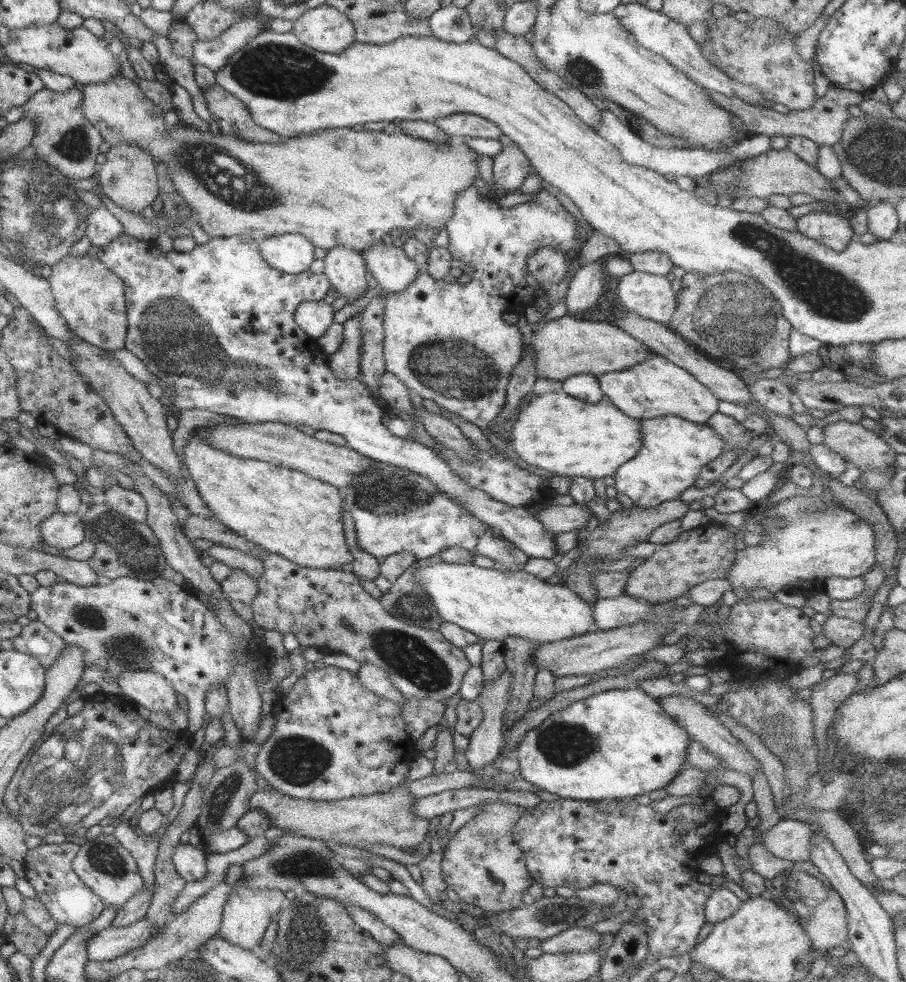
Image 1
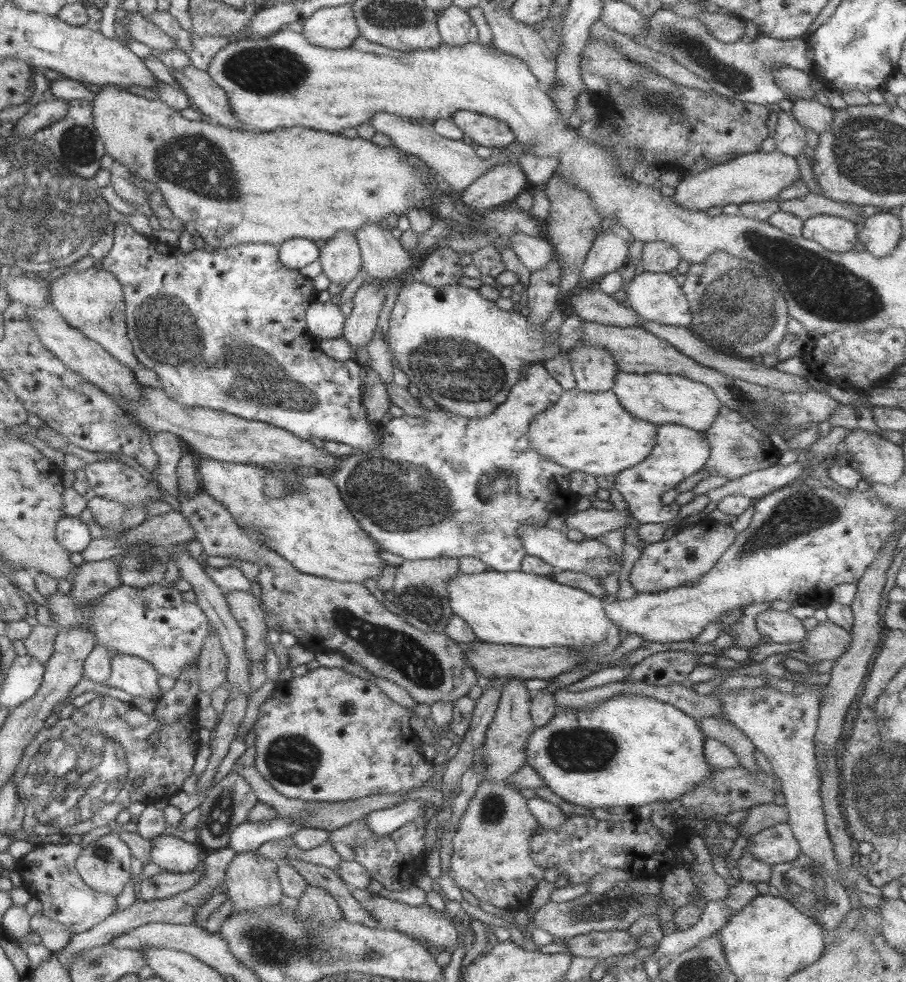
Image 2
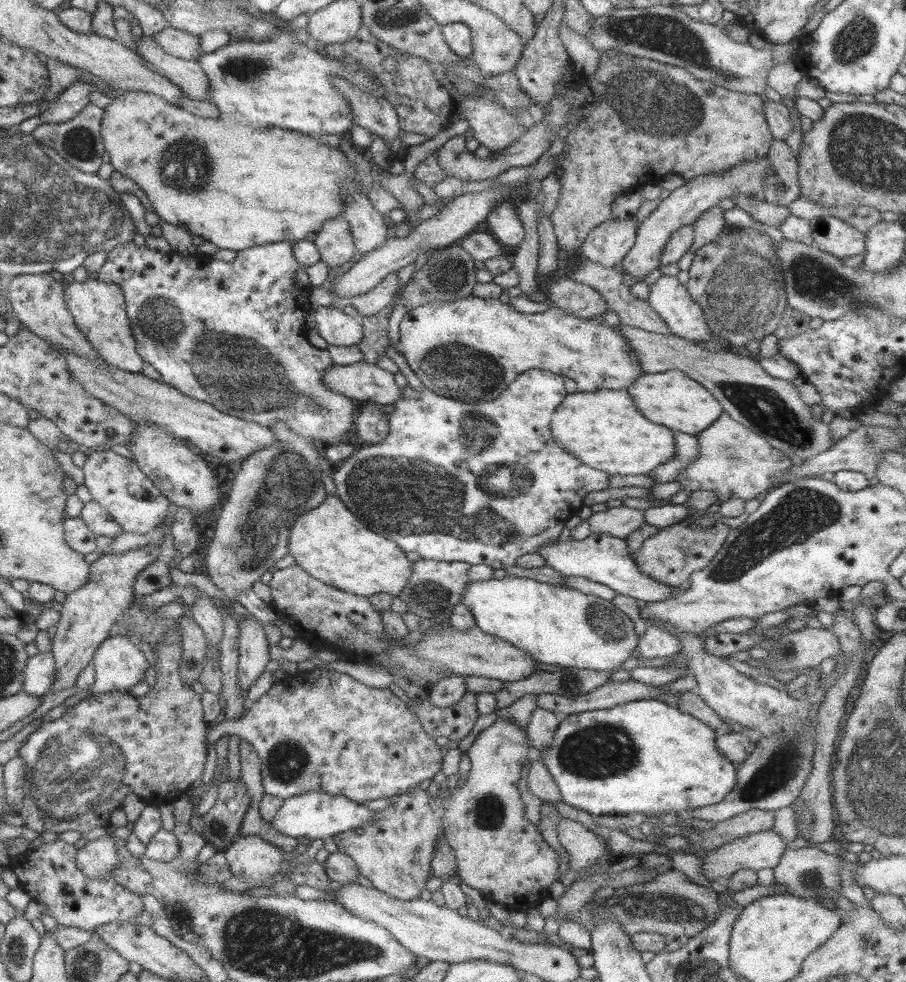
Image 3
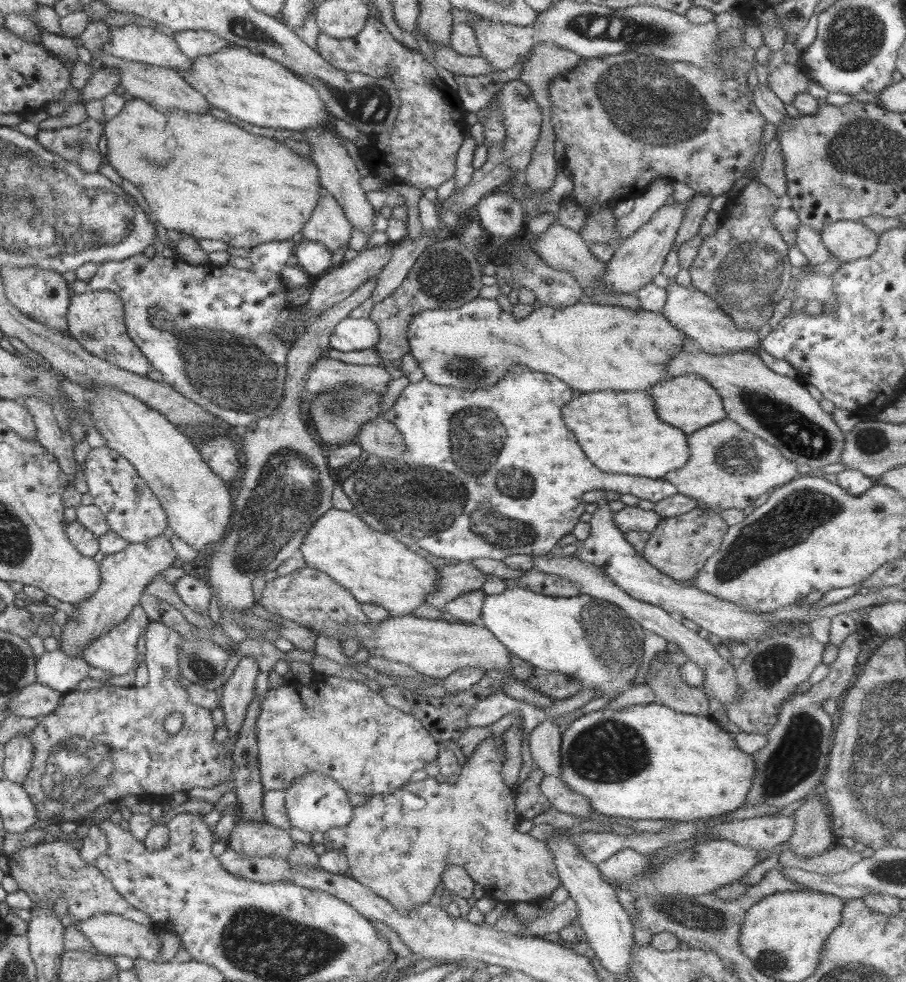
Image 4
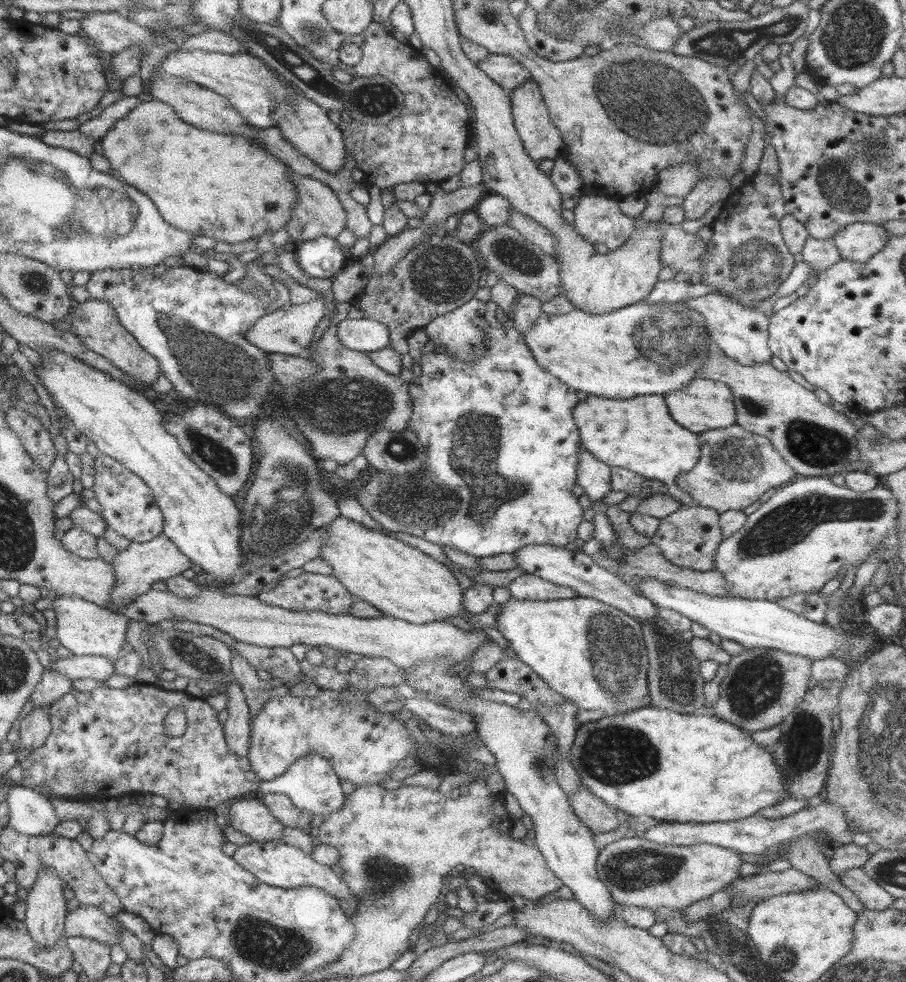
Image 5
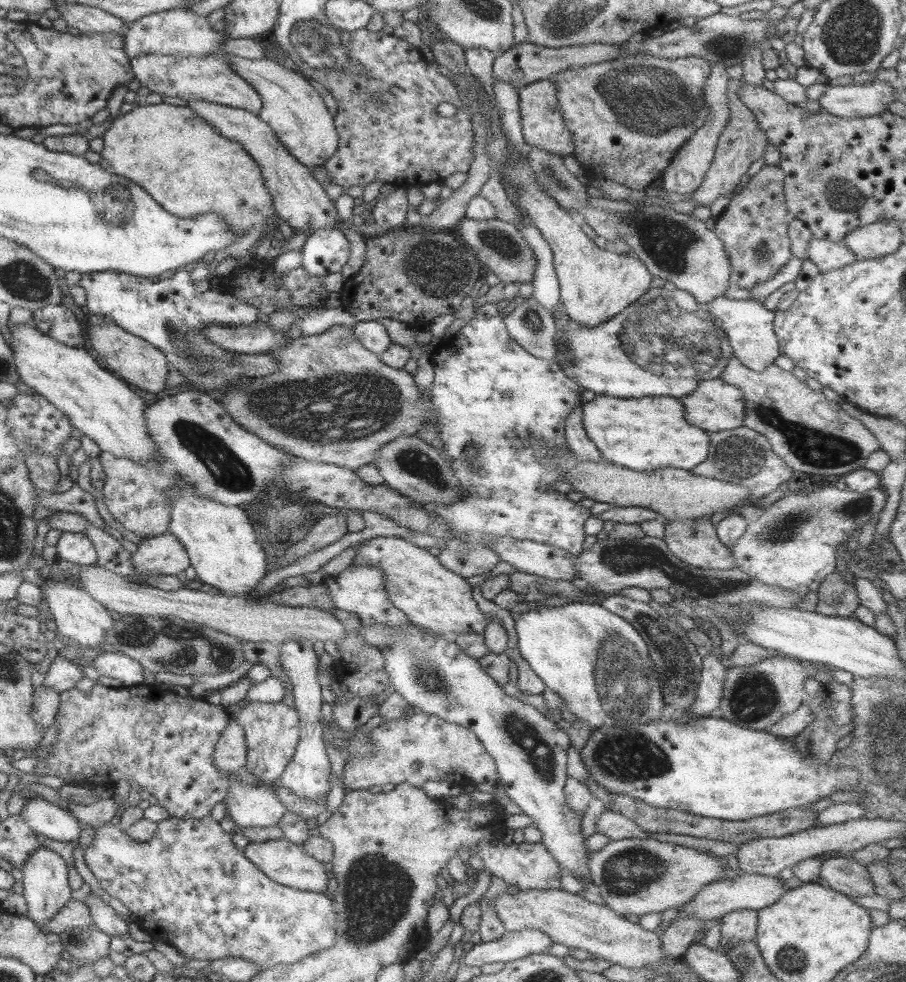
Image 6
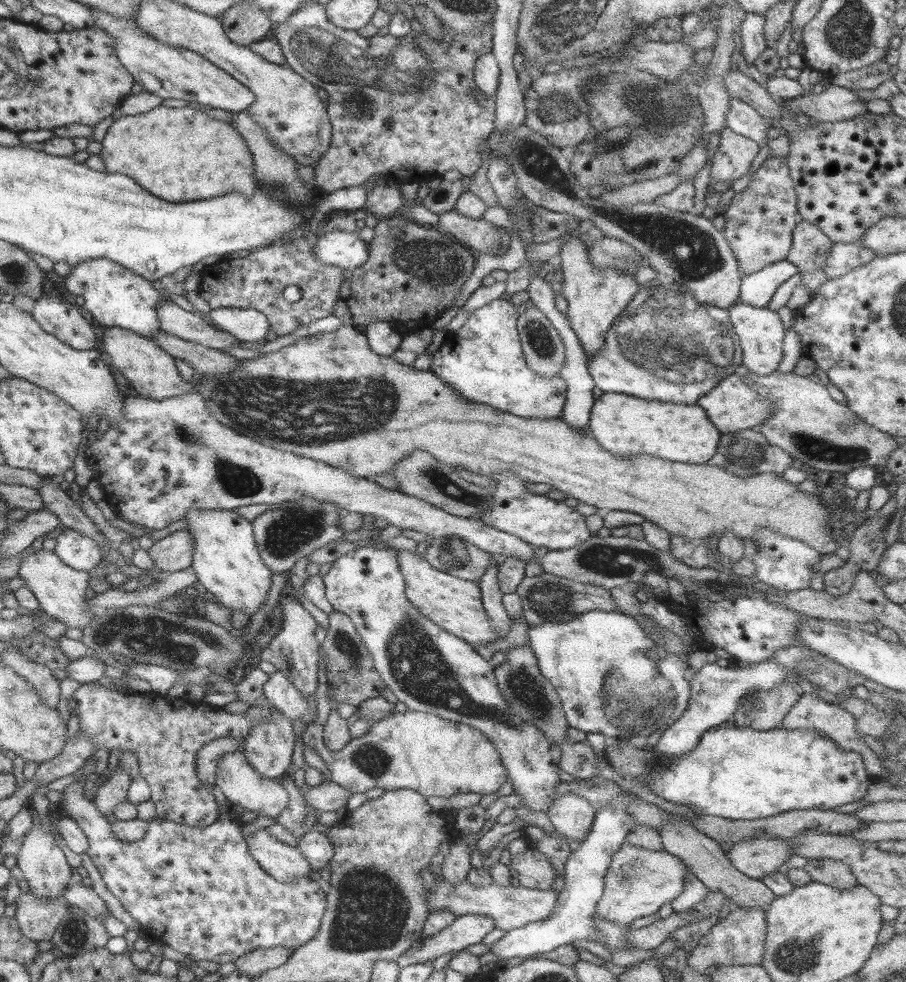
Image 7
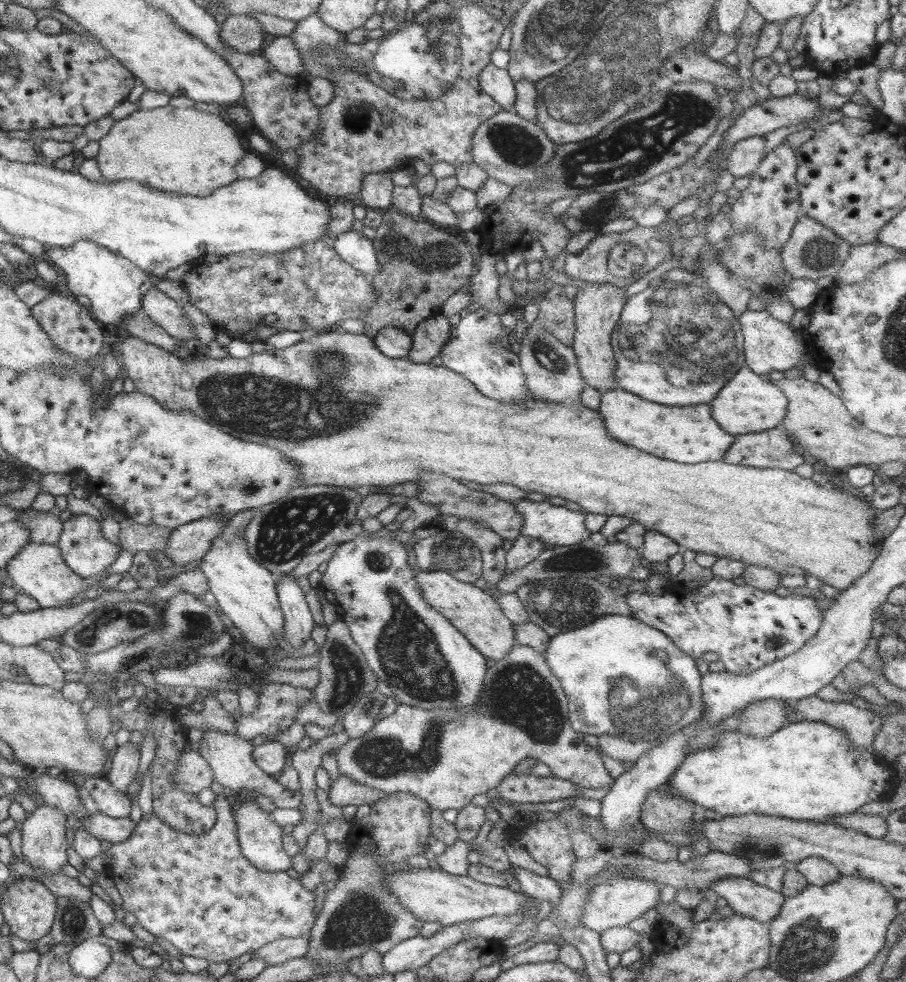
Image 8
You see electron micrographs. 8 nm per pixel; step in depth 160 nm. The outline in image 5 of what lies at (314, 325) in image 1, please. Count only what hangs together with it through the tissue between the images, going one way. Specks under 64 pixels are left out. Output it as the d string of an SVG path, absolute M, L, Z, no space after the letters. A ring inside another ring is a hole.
M345 318L337 326L336 334L342 346L370 352L389 346L389 330L385 324L374 319Z

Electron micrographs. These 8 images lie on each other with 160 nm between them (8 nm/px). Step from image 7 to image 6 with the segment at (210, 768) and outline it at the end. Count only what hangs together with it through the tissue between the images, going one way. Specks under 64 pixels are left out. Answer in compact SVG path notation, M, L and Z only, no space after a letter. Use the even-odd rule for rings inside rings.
M231 719L214 747L213 763L224 772L237 772L245 766L247 746L243 728Z

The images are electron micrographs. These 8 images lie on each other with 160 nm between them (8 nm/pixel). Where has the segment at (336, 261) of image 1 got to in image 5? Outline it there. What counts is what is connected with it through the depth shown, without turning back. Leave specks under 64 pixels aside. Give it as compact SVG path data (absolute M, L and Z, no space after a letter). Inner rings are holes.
M294 172L291 174L291 181L298 195L290 220L285 226L287 238L307 241L326 235L335 239L342 230L347 228L346 211L337 195L325 183Z

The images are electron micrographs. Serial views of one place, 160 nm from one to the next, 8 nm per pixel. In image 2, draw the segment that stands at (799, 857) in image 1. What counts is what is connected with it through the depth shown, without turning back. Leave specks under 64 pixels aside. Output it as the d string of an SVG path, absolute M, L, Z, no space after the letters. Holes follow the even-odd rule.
M787 822L765 828L751 835L748 841L745 852L751 852L754 860L770 866L792 862L801 853L801 846Z

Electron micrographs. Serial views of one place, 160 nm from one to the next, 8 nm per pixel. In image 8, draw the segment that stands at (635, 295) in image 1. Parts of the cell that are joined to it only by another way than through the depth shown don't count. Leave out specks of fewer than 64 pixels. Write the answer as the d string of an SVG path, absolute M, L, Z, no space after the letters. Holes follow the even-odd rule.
M746 310L740 318L741 335L743 336L744 362L756 374L768 376L772 370L784 372L798 366L803 372L806 381L818 383L821 371L815 365L811 365L803 354L805 354L806 344L803 338L798 338L794 329L785 322L774 318L765 310Z

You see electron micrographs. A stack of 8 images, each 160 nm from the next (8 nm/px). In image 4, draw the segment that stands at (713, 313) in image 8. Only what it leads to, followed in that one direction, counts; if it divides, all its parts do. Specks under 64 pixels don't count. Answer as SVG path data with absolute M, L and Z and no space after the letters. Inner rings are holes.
M479 296L458 308L450 310L423 310L411 320L410 326L407 328L410 353L413 354L419 367L422 368L425 377L430 379L430 382L436 384L436 386L452 386L452 388L468 390L468 392L474 392L476 388L490 388L490 386L494 386L494 384L498 382L498 379L501 379L507 373L507 370L514 365L524 365L541 373L553 374L556 378L563 380L563 382L568 384L572 389L576 389L581 393L592 393L594 390L614 390L615 392L634 390L634 392L642 392L642 390L648 390L648 388L652 389L654 384L662 383L662 380L670 377L666 370L667 364L671 358L674 358L681 352L685 338L687 338L687 336L674 325L671 325L671 322L662 312L633 311L632 309L618 305L610 306L594 302L580 302L572 306L567 306L562 310L548 305L542 305L542 307L534 309L534 312L526 318L516 318L512 312L504 311L496 300L488 300L487 298L480 298Z

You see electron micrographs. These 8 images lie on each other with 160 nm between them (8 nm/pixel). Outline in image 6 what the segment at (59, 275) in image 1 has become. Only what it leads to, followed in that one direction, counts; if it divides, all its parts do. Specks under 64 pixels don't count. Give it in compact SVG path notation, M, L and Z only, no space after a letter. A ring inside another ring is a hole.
M86 311L84 321L85 343L93 346L94 350L106 360L108 369L124 380L127 384L141 388L146 392L158 394L166 388L166 377L170 370L166 355L157 347L143 338L126 332L121 326L99 314Z

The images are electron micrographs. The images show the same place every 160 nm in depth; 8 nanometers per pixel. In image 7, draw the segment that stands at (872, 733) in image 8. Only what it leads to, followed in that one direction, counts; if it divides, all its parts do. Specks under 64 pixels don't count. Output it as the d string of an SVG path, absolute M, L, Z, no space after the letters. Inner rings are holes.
M802 693L798 702L795 702L790 709L790 712L783 718L780 728L794 729L814 729L832 739L840 749L846 752L857 752L861 755L865 764L866 772L875 779L884 779L889 776L887 768L883 765L883 761L878 758L868 745L862 741L861 734L857 731L855 718L852 717L850 711L846 711L840 705L828 703L818 695L813 693Z

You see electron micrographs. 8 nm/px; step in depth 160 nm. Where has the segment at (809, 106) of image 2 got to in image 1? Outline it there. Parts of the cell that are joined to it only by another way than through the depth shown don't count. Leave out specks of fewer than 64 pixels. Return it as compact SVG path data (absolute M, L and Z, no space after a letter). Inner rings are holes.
M830 86L826 94L818 97L816 102L806 110L791 110L788 114L777 112L774 109L754 106L744 102L738 97L730 98L721 95L719 92L707 89L710 98L731 114L739 116L749 134L764 134L766 136L801 136L809 138L818 144L837 143L842 136L844 125L851 117L849 113L850 105L858 105L864 96L860 92L846 90L836 86Z

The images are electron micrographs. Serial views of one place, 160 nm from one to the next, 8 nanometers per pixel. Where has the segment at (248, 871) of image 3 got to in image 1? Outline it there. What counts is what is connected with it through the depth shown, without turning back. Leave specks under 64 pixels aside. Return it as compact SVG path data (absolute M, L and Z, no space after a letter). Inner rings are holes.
M240 879L234 885L234 890L230 892L230 896L226 900L223 921L218 935L224 938L226 942L234 944L234 946L240 946L240 948L246 948L246 950L258 953L260 943L271 923L270 920L273 918L278 919L279 914L288 902L285 898L285 892L270 889L252 890Z

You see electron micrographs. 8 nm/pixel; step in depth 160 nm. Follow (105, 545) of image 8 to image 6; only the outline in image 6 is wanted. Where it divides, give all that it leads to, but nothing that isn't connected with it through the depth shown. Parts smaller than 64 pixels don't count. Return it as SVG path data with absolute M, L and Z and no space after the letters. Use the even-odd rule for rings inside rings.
M64 532L55 546L60 564L86 566L97 562L97 550L84 532Z

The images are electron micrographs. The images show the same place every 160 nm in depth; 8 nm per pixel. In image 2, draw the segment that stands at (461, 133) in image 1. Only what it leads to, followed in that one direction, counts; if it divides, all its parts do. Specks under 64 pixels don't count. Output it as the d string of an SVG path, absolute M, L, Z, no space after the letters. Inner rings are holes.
M457 110L451 117L463 134L472 138L474 145L496 149L516 140L512 129L497 118L471 110Z

